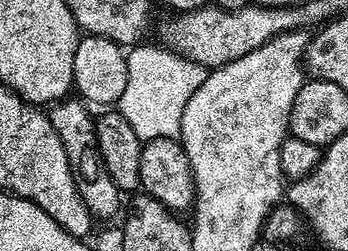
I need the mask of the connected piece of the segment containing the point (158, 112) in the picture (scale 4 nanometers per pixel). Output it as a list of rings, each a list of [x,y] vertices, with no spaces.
[[[137,44],[127,51],[126,58],[126,88],[123,89],[118,101],[118,112],[134,128],[134,132],[144,142],[158,140],[159,138],[179,139],[180,125],[182,124],[182,112],[186,112],[186,104],[190,96],[202,88],[202,80],[206,80],[208,70],[202,64],[190,60],[181,54],[175,54],[173,50],[163,48],[161,45],[148,46],[149,44]]]

